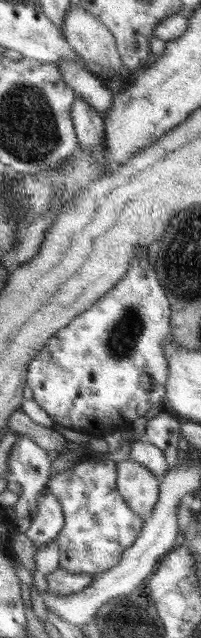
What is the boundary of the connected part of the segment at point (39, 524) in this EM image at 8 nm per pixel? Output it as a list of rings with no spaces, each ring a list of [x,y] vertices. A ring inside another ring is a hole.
[[[50,493],[41,497],[35,512],[36,516],[31,517],[30,528],[25,534],[40,550],[49,545],[50,541],[55,539],[58,532],[63,528],[64,514],[60,501]]]

